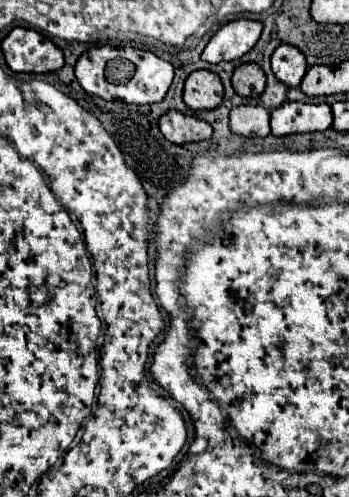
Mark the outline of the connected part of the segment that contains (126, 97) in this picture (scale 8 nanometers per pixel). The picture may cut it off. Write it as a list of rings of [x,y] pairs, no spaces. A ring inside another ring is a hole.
[[[96,46],[86,50],[76,66],[76,78],[80,82],[80,86],[94,96],[100,96],[104,100],[124,100],[128,104],[152,104],[152,102],[160,102],[170,84],[172,84],[172,76],[174,76],[174,68],[170,62],[158,58],[156,54],[148,52],[148,50],[140,50],[140,48],[132,48],[132,46],[124,46],[124,48],[114,48],[114,46]]]

